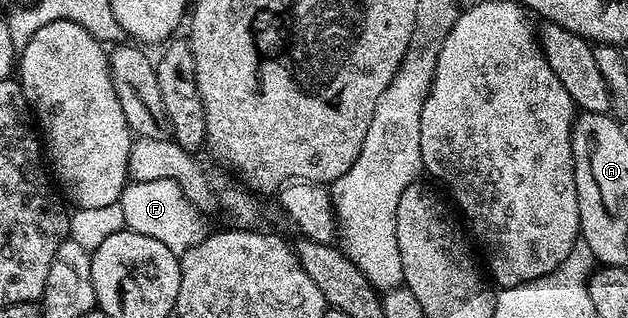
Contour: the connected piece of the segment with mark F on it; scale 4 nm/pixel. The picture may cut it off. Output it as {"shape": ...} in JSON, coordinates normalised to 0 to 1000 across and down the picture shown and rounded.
{"shape":[[[215,566],[194,594],[191,632],[201,717],[217,736],[236,736],[248,761],[261,761],[268,786],[285,799],[299,789],[325,739],[317,657],[304,642],[280,566]]]}

